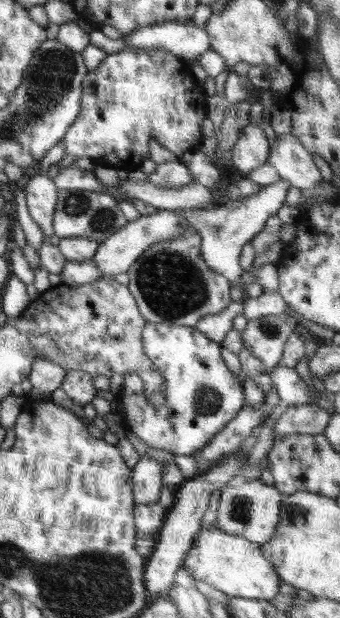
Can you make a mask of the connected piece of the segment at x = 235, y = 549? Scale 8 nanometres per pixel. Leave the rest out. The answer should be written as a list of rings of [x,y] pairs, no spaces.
[[[211,530],[197,533],[182,566],[193,575],[196,582],[207,583],[228,596],[270,602],[279,594],[279,576],[273,571],[273,565],[269,563],[263,549],[259,544],[237,535]]]

